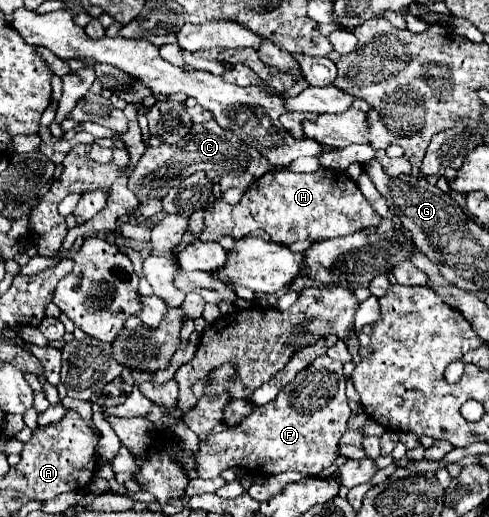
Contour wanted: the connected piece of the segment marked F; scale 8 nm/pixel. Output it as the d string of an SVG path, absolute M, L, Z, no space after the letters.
M317 356L305 370L301 370L295 380L285 384L277 398L265 406L255 408L247 418L243 418L237 426L231 426L227 430L209 434L205 440L199 442L199 452L195 454L197 462L197 476L199 478L217 478L223 470L239 466L247 468L251 474L261 474L261 470L269 476L287 472L287 470L297 470L305 472L311 476L317 476L321 470L329 468L337 454L335 446L339 438L347 430L347 420L351 416L351 408L347 406L347 396L345 396L345 380L343 380L343 364L331 360L329 356Z

